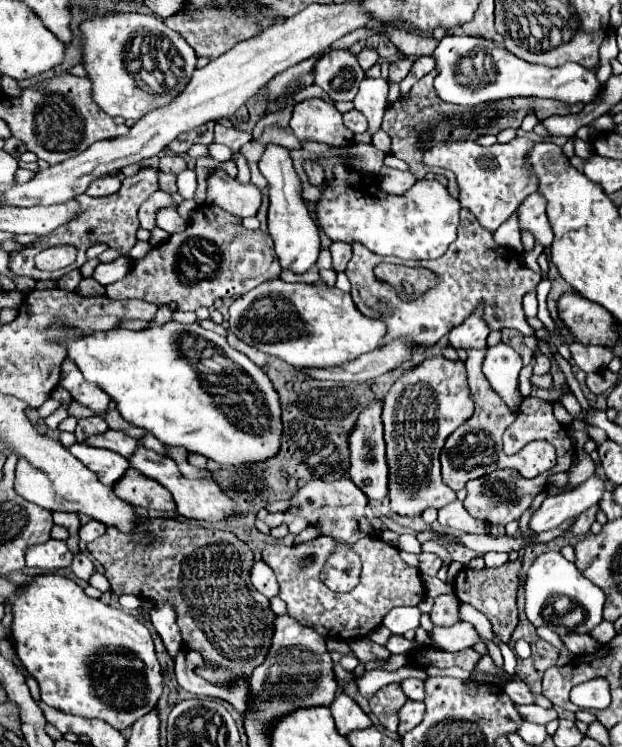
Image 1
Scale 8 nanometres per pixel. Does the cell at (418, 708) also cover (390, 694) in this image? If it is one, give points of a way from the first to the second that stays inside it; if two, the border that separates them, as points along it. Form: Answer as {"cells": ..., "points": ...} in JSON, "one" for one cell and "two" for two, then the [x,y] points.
{"cells":"two","points":[[398,734],[398,728],[400,723],[398,712],[403,708],[403,705],[405,705],[408,699]]}

